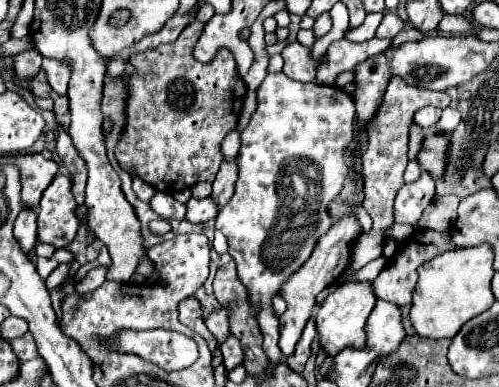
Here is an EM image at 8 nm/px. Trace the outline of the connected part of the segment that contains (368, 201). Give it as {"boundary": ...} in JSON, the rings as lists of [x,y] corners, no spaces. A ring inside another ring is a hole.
{"boundary":[[[393,76],[389,80],[387,92],[383,94],[383,100],[375,112],[375,116],[367,122],[367,146],[363,152],[363,208],[373,220],[373,234],[379,236],[381,230],[393,224],[393,200],[397,190],[403,186],[403,172],[407,166],[407,130],[411,126],[413,114],[425,106],[437,106],[447,108],[449,96],[445,92],[435,92],[427,88],[417,88],[405,84],[401,76]]]}

